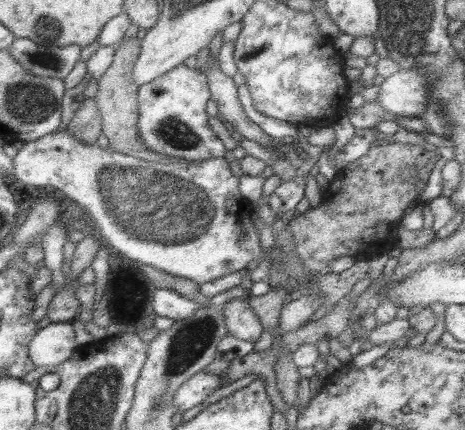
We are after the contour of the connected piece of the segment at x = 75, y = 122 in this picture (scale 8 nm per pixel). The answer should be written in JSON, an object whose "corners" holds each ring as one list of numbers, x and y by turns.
{"corners":[[84,99,80,106,74,111,73,117,67,124,67,129,86,144,95,144,96,138,101,132,101,114,96,101]]}

